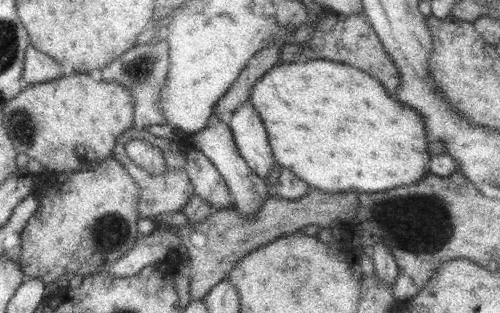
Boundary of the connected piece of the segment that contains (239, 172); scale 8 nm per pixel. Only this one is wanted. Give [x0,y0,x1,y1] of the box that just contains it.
[190,116,268,217]

